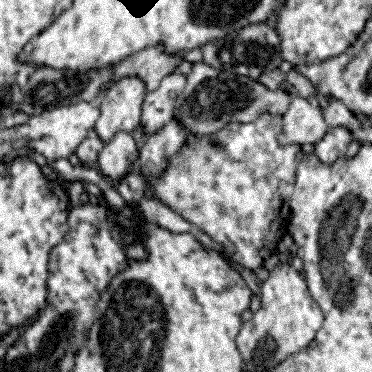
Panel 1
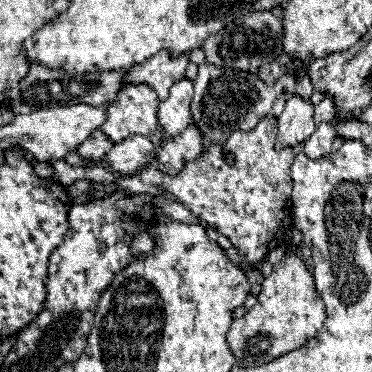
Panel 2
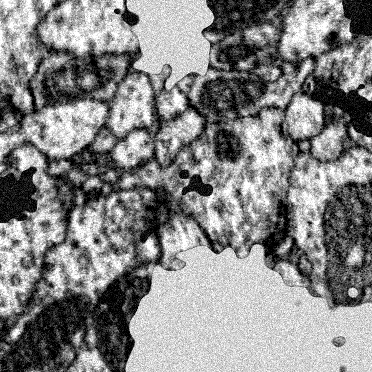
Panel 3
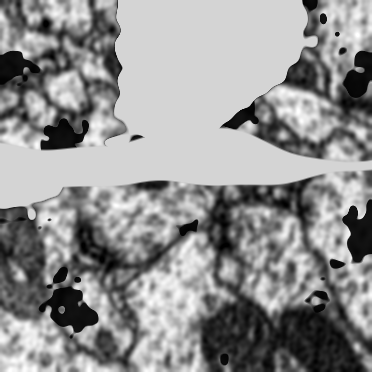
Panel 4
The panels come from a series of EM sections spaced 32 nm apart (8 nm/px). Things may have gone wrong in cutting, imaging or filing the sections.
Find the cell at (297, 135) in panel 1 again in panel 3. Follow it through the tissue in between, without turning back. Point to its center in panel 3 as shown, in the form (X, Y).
(303, 119)

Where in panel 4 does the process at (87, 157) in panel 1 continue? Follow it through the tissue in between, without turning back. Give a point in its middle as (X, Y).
(265, 116)

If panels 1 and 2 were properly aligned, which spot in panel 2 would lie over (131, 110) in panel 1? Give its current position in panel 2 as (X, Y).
(144, 117)

